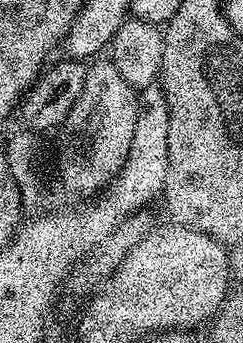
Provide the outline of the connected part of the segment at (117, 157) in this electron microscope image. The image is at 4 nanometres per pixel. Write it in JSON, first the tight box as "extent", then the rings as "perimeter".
{"extent":[60,62,140,201],"perimeter":[[[100,62],[88,67],[86,85],[82,85],[82,93],[63,124],[68,136],[60,147],[60,179],[65,189],[73,191],[80,201],[99,195],[126,165],[140,108],[137,88],[126,85],[112,62]]]}

